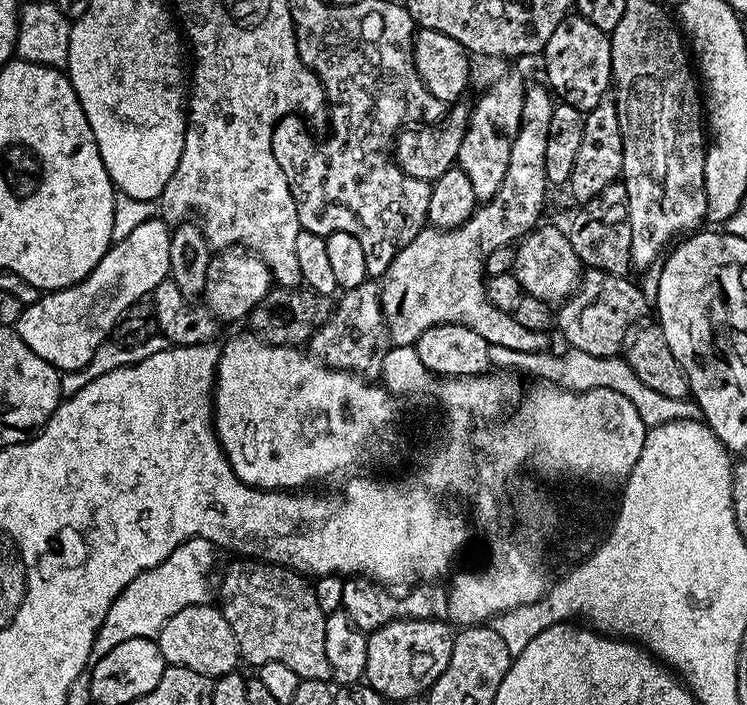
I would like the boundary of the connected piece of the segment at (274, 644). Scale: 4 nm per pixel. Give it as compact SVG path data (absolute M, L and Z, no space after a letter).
M236 562L240 564L232 564L224 572L224 577L218 580L218 596L220 592L219 607L222 609L226 622L230 622L230 630L234 630L234 638L238 638L238 646L240 647L240 655L245 661L248 660L253 666L259 666L266 662L282 662L282 666L290 666L290 670L294 670L294 674L298 674L301 680L322 680L327 681L331 677L332 672L330 663L326 658L326 614L322 610L322 606L318 606L318 598L316 597L315 587L310 583L307 575L301 574L291 568L283 568L281 564L269 564L267 562Z

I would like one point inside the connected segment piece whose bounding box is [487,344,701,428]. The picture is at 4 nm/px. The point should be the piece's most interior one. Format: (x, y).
(576, 370)

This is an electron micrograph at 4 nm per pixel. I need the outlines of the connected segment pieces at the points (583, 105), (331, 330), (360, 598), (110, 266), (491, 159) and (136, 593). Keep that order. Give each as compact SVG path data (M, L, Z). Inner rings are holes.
M569 14L564 17L562 22L558 22L558 30L554 30L554 34L550 34L550 42L546 42L542 59L544 59L544 68L548 71L547 87L563 103L574 106L579 112L586 114L590 110L594 110L594 106L598 106L598 102L602 102L602 98L609 95L610 89L613 87L612 42L609 33L598 30L598 26L590 26L590 22L586 22L586 18L581 16Z
M372 278L366 279L358 286L343 289L341 296L344 297L335 301L334 310L330 314L330 318L326 318L324 325L312 335L310 341L311 355L330 368L340 368L344 372L363 374L368 378L379 377L390 347L386 322L384 321L382 306L380 305L379 283Z
M359 574L345 579L342 586L341 609L350 622L362 633L373 632L395 620L419 618L421 620L448 620L448 590L440 582L424 582L413 587L409 596L399 600L395 591L389 590L377 580ZM413 591L413 592L412 592Z
M153 218L142 222L142 226L130 230L126 238L115 241L100 259L98 266L94 266L94 270L90 270L90 274L82 278L82 282L69 288L45 291L38 302L27 305L14 326L16 335L22 338L22 342L26 342L26 346L30 346L30 350L34 350L34 354L38 354L38 358L42 358L61 373L73 372L86 366L86 362L94 358L94 350L98 350L98 346L105 344L111 337L118 318L122 318L122 310L151 297L154 289L162 281L169 279L171 237L169 225L163 219Z
M485 59L481 64L484 64L480 68L481 82L493 84L477 98L476 104L474 103L472 117L466 130L466 138L462 138L462 150L459 154L458 167L464 171L466 178L470 178L470 186L474 186L477 201L487 202L491 200L494 194L498 194L498 186L502 186L502 178L506 178L506 170L510 166L510 152L520 129L526 84L525 81L520 81L520 76L516 72L504 72L500 76L500 68L496 65L499 63L495 59Z
M196 536L193 540L187 540L185 544L178 545L170 554L170 558L166 558L158 566L138 574L138 578L130 581L110 606L110 610L92 643L92 660L101 660L103 656L110 654L110 650L114 650L114 646L118 646L130 638L151 640L159 637L162 626L166 626L166 622L170 622L170 618L174 618L174 614L178 614L178 610L186 610L186 606L209 603L210 597L208 595L211 592L213 595L214 592L214 580L211 580L211 576L212 567L216 564L216 555L218 555L217 549L210 541Z

